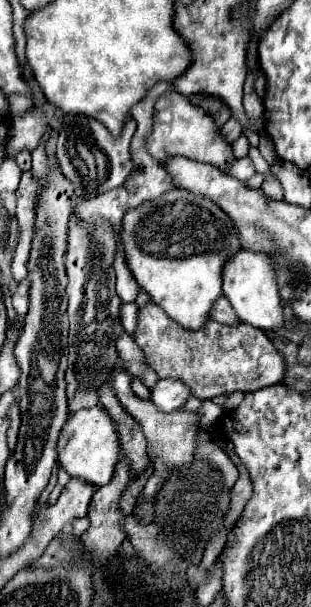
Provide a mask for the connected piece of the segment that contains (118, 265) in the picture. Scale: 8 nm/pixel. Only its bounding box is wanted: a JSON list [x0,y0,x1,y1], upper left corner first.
[115,249,139,303]

